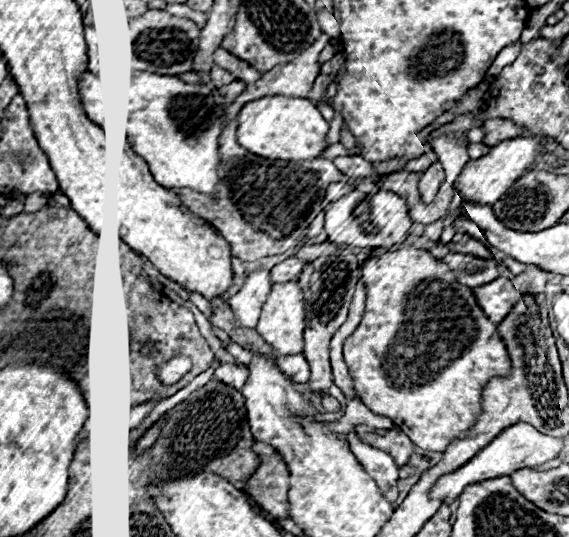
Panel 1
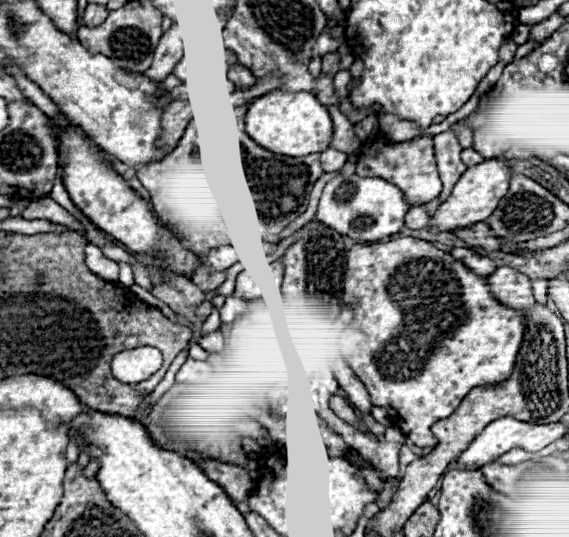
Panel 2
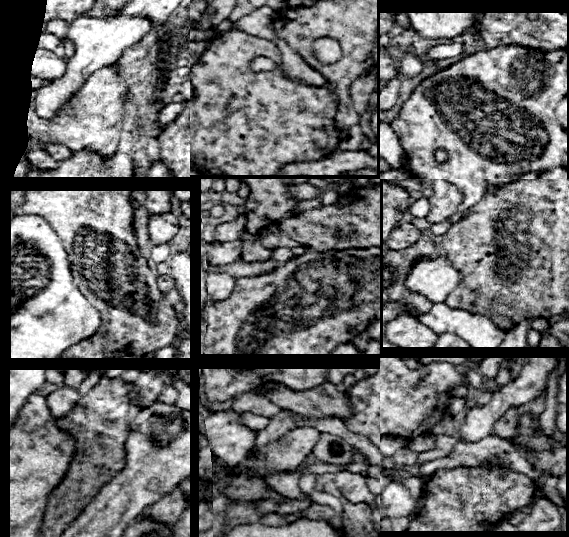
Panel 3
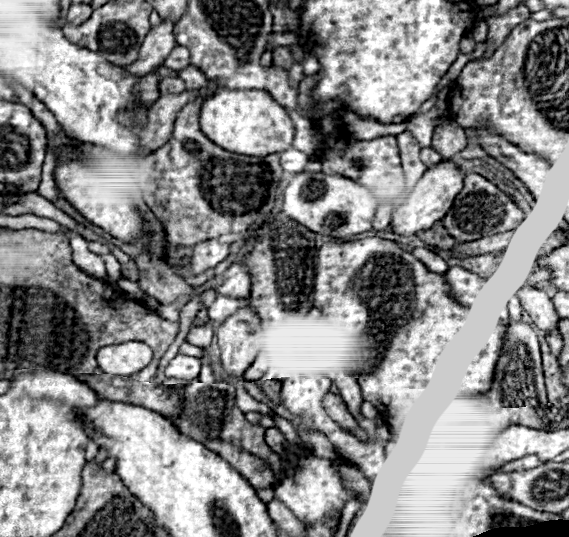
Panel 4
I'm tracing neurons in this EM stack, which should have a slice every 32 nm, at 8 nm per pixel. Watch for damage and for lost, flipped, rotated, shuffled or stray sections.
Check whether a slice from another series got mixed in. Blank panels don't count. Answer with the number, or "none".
3

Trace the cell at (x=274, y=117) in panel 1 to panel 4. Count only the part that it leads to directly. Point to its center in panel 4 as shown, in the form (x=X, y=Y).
(x=249, y=122)

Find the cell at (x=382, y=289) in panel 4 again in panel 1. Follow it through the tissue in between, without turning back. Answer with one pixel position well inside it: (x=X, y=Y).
(x=415, y=362)

